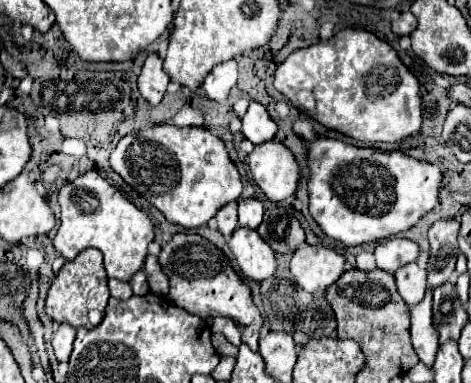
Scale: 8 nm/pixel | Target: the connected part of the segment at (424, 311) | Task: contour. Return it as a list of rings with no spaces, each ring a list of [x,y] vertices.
[[[428,291],[426,297],[410,309],[410,335],[414,349],[420,357],[420,361],[430,367],[436,357],[438,345],[438,333],[432,327],[432,293]]]

